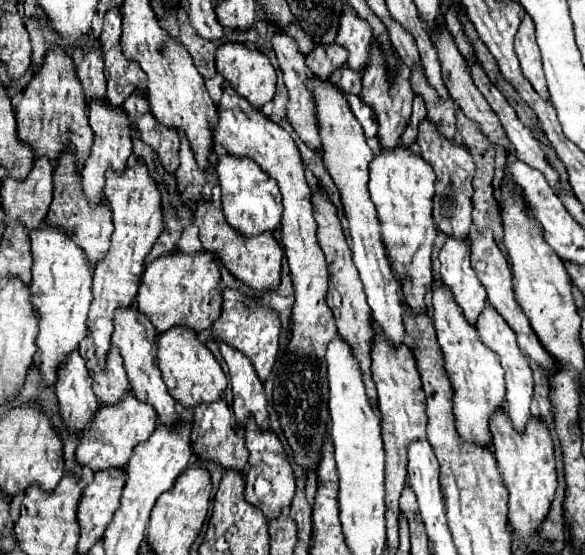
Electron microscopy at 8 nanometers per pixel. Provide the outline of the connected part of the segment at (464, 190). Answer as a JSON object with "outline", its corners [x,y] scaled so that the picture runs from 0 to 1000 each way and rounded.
{"outline":[[[708,175],[708,193],[704,193],[704,211],[701,222],[684,250],[694,265],[704,265],[711,258],[715,243],[715,265],[718,265],[718,283],[738,301],[745,312],[745,351],[742,351],[742,398],[749,413],[776,431],[797,431],[803,413],[807,413],[807,319],[810,319],[810,290],[800,268],[790,258],[779,254],[759,254],[745,232],[738,232],[738,222],[721,218],[728,211],[725,186]]]}

